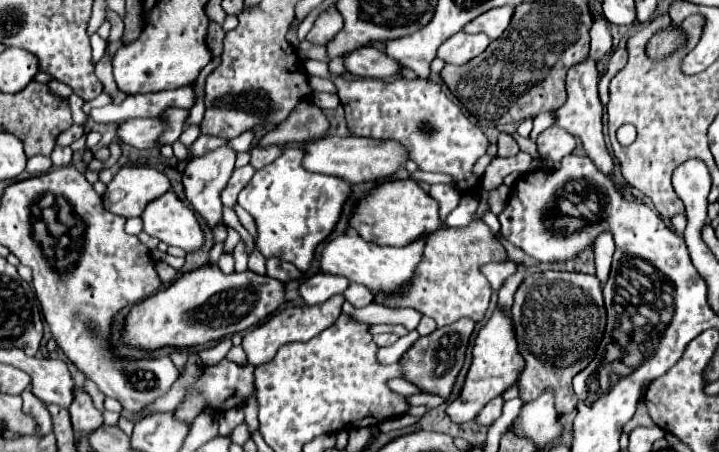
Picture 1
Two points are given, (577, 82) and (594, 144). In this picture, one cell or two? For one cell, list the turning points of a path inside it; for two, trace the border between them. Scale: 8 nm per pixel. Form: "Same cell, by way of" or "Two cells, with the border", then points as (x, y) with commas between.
Same cell, by way of (582, 109), (593, 137)

